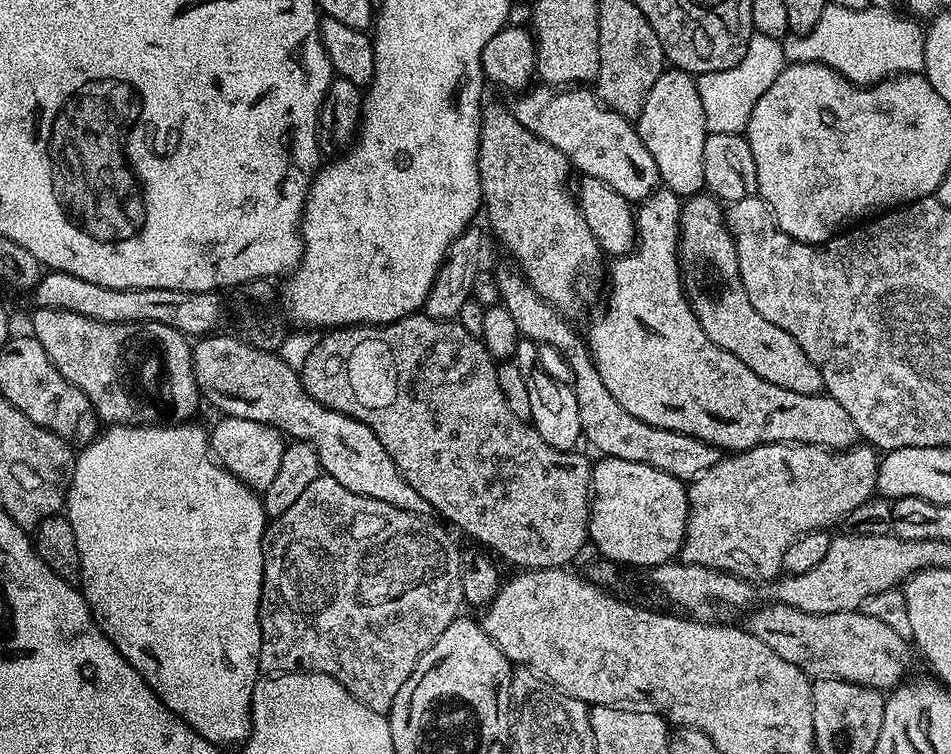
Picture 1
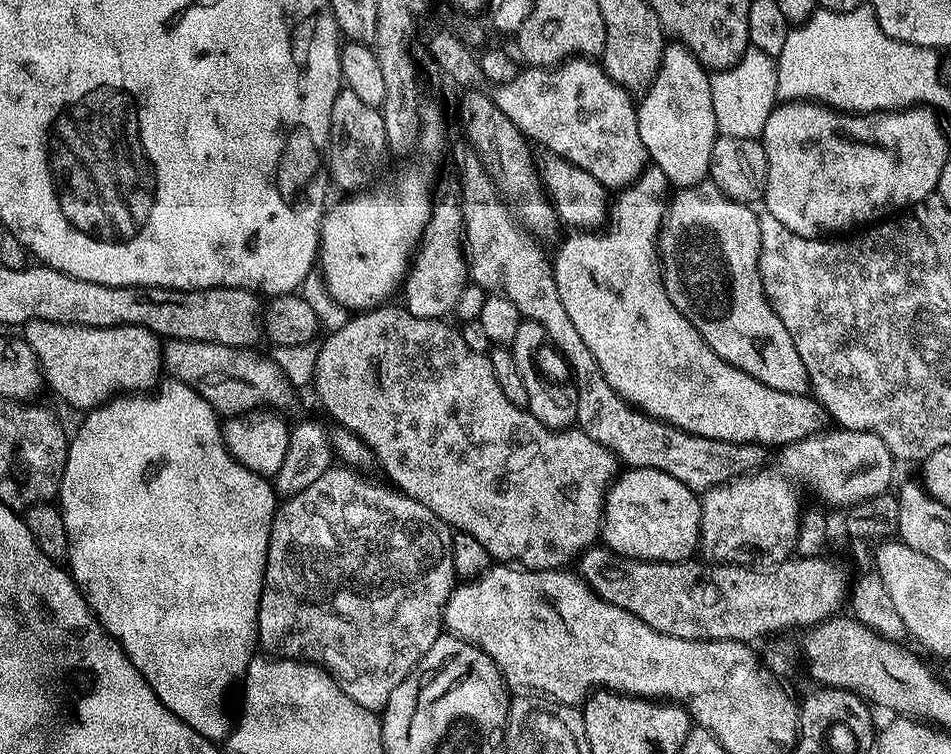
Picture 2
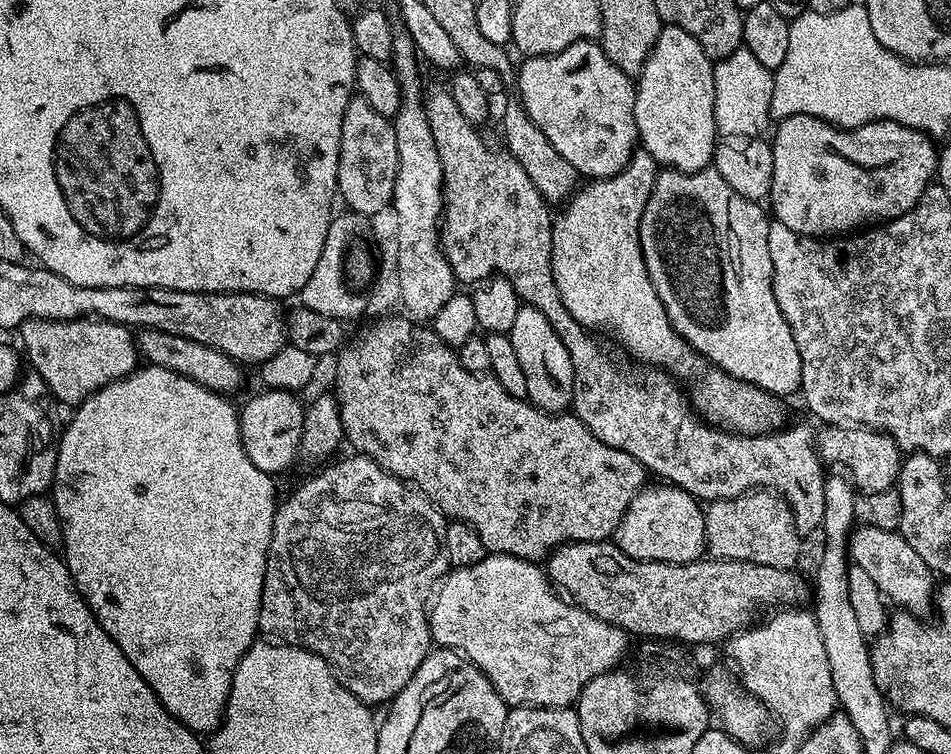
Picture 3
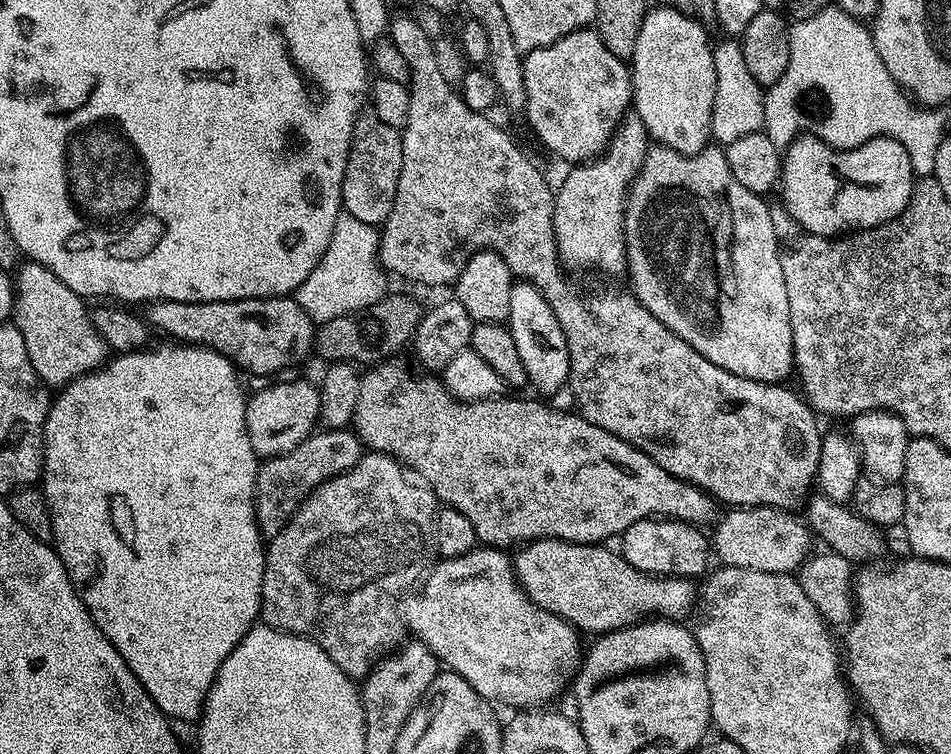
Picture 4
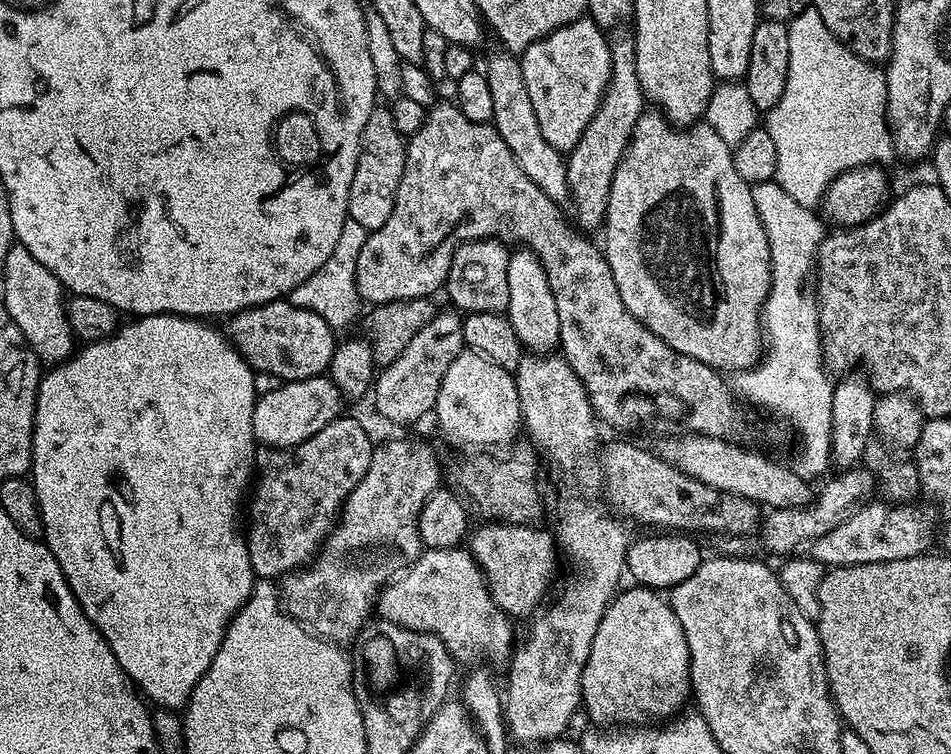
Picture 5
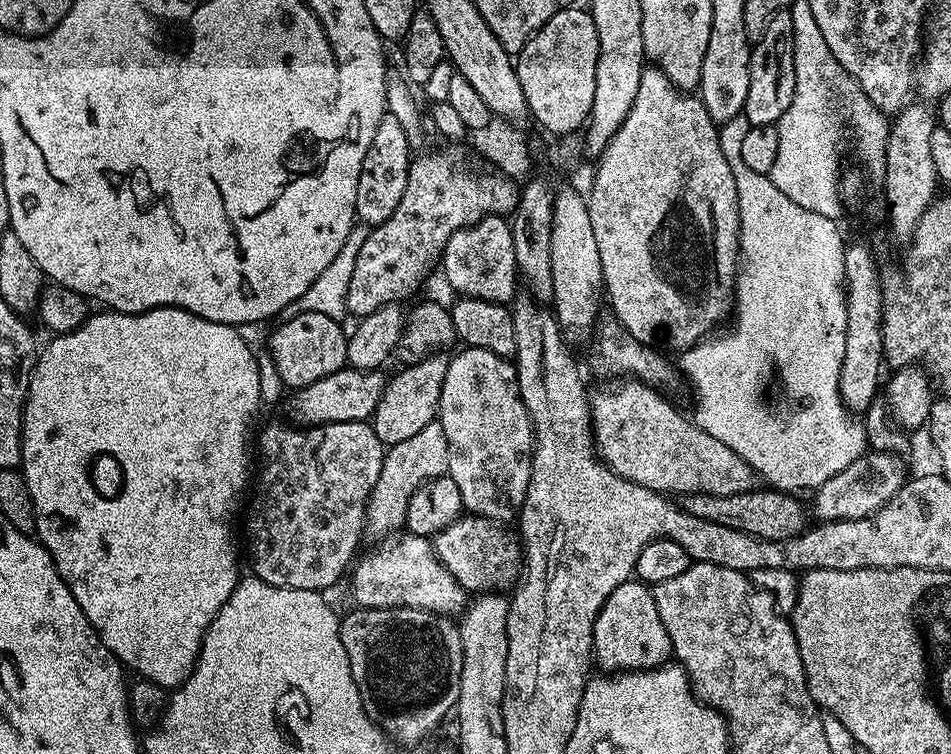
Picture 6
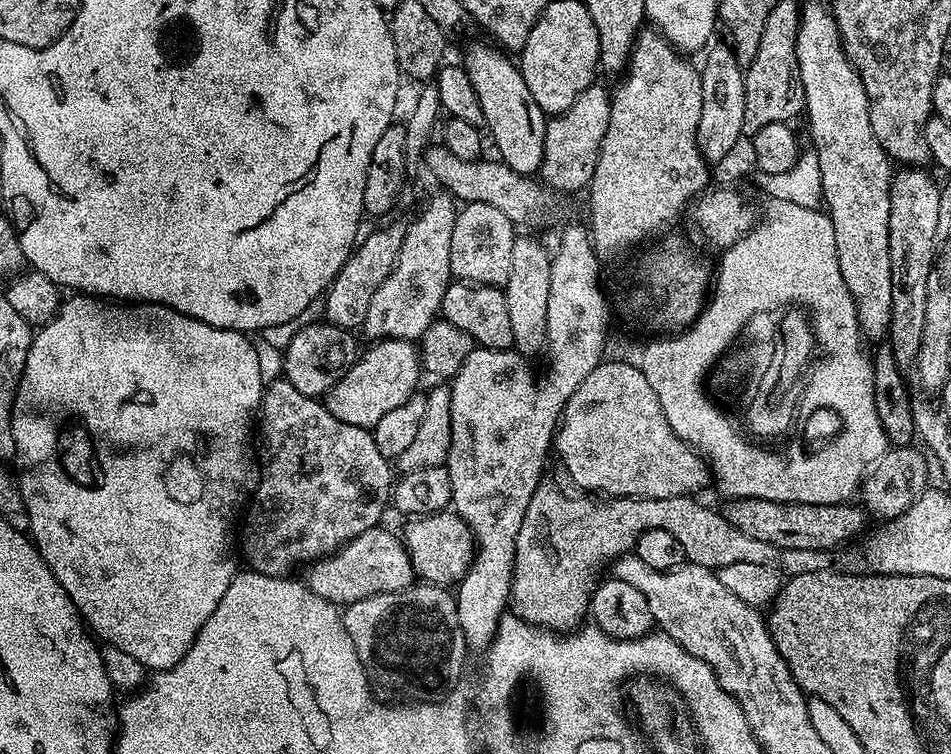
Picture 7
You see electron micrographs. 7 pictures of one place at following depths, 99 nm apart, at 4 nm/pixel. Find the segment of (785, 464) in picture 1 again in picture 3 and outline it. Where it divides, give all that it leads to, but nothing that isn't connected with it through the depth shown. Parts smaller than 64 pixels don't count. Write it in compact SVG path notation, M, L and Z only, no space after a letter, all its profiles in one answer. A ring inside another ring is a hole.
M824 426L816 438L816 451L825 465L841 464L849 480L860 492L877 492L897 483L902 449L891 436L863 426ZM753 490L729 500L714 500L707 505L704 542L707 555L718 560L745 560L762 566L795 569L802 537L797 534L792 511L781 496L768 490Z

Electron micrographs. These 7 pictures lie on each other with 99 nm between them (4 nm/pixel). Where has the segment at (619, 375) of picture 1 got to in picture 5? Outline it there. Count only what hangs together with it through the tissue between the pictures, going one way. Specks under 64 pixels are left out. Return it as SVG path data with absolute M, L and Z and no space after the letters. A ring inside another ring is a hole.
M632 34L615 36L611 37L608 45L612 69L602 102L594 118L590 118L590 126L582 130L582 138L578 138L578 142L566 156L570 205L572 204L572 212L581 224L581 229L599 229L603 225L614 170L628 148L638 118L646 110L646 97L638 82L636 69L636 37Z

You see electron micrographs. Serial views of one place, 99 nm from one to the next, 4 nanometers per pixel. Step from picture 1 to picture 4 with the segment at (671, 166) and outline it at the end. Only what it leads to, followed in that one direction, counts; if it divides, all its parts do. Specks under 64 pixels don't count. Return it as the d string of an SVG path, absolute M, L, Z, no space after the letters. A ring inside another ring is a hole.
M663 6L649 7L646 18L642 22L642 30L638 32L638 46L634 46L634 54L630 61L632 73L632 104L634 114L642 118L649 137L655 143L664 144L670 150L678 150L678 154L693 156L709 147L712 135L712 111L714 110L714 90L716 89L716 71L712 50L713 41L708 41L708 32L703 23L679 12Z

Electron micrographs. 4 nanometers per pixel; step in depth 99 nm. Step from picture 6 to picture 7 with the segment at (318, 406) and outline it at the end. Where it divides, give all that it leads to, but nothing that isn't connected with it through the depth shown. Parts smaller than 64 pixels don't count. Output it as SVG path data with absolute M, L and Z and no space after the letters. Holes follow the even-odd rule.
M385 338L368 347L372 348L365 352L363 349L356 363L350 365L348 372L328 391L326 403L338 422L350 422L350 426L371 430L390 410L398 410L398 406L417 395L422 365L417 345L411 340Z

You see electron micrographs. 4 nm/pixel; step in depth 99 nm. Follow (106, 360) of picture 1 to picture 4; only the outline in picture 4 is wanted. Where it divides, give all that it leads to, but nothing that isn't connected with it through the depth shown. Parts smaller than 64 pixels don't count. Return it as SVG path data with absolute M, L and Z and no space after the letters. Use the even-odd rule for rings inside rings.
M31 262L22 264L20 273L14 276L14 323L26 342L26 354L30 354L30 362L34 362L40 379L48 386L67 386L79 376L95 372L105 363L110 349L92 324L90 308L84 305L87 304L85 297L74 294L74 290L46 270L46 266Z

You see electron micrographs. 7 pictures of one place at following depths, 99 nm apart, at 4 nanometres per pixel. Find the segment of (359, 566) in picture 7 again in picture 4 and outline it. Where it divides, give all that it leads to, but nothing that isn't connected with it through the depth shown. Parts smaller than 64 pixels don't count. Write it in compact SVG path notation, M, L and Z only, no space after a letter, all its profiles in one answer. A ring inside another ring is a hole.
M477 546L473 552L467 552L458 558L450 558L449 560L441 559L427 573L423 584L424 588L417 587L411 594L403 597L402 615L407 631L411 635L413 632L416 635L413 637L419 643L425 644L436 655L437 661L447 671L456 672L462 678L466 678L466 682L470 682L470 686L474 686L474 690L478 690L478 694L482 694L484 700L495 702L497 705L499 705L498 703L505 704L506 707L512 708L511 710L536 710L541 706L547 705L544 703L547 700L554 699L567 684L569 687L570 678L575 677L582 659L582 647L580 648L581 633L573 628L568 621L561 618L561 616L556 616L552 612L542 610L520 589L520 583L516 580L516 570L513 561L510 559L507 551L487 546Z

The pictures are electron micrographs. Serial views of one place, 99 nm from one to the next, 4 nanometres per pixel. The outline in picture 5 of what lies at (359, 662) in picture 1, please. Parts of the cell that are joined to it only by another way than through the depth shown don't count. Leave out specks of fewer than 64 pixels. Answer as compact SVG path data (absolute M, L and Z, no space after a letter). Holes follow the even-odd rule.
M388 440L385 444L377 443L362 482L358 482L346 498L336 527L329 532L328 539L314 559L279 581L278 592L285 612L322 640L337 646L355 641L360 629L369 623L373 615L380 589L420 557L420 511L426 498L430 498L430 494L434 494L441 484L440 462L435 450L426 441Z

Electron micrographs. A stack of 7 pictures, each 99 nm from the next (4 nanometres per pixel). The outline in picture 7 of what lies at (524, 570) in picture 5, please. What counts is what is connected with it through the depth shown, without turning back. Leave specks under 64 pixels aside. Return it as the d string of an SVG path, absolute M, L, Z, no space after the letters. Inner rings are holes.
M454 510L435 512L407 521L402 531L404 548L412 563L412 571L421 581L437 586L452 586L468 573L472 559L476 557L476 540L470 526Z

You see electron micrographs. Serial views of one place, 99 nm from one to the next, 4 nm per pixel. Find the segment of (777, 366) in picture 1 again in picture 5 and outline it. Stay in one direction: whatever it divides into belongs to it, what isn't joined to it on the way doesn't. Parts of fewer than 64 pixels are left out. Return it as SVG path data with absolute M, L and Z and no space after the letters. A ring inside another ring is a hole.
M645 110L638 118L632 131L632 137L623 158L614 170L614 178L610 182L610 198L606 206L606 214L602 225L602 251L606 262L610 262L610 274L614 274L614 283L618 285L618 294L622 294L622 302L626 310L642 322L658 338L662 338L678 354L686 354L698 362L708 364L717 370L743 370L752 367L762 356L762 313L768 291L772 285L772 263L770 262L770 246L766 238L766 230L758 218L758 210L754 206L752 185L747 184L734 170L732 148L722 142L722 138L706 122L697 122L687 126L673 126L668 123L663 112Z

